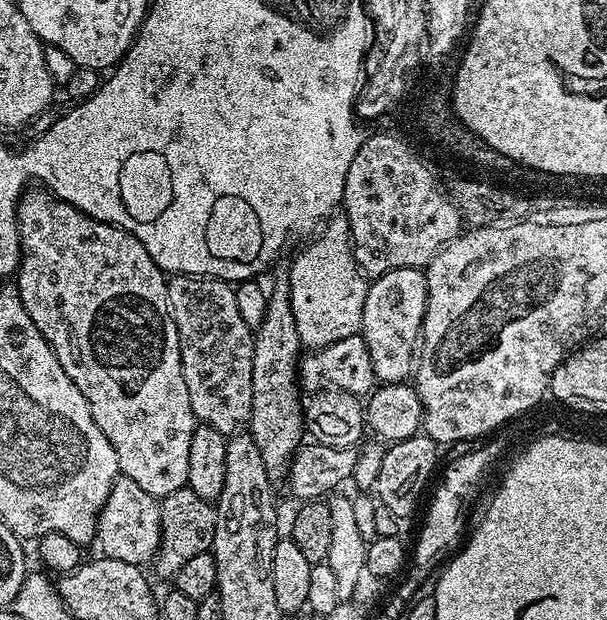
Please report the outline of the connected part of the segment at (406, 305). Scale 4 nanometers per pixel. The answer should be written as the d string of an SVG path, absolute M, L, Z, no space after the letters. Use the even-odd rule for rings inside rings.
M395 268L386 274L378 274L369 282L367 300L363 304L363 320L360 333L363 335L367 350L371 352L373 377L378 383L403 382L414 373L415 351L419 346L421 325L427 308L427 284L425 275L418 268Z

